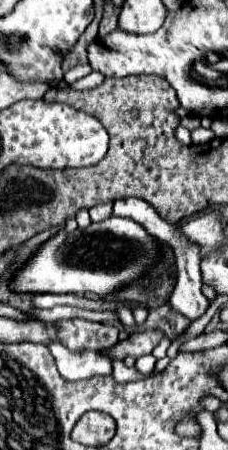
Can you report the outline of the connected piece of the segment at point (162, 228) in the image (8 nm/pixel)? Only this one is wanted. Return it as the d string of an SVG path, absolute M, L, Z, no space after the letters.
M125 198L125 200L117 200L113 204L113 214L115 216L123 216L123 218L131 218L139 224L143 224L147 228L147 232L151 232L155 238L159 238L161 242L165 242L175 254L175 266L177 266L177 284L175 284L175 290L169 298L169 304L179 310L183 316L187 316L191 322L195 322L197 318L201 318L205 314L205 310L209 308L209 300L203 296L201 292L201 270L199 270L199 264L201 264L201 250L197 244L193 244L191 240L187 240L187 236L181 232L181 226L179 224L169 224L167 220L163 220L155 208L151 208L151 204L143 204L143 200L135 200L135 198Z

